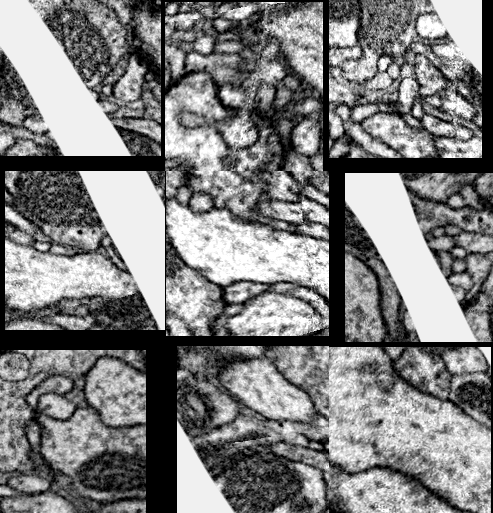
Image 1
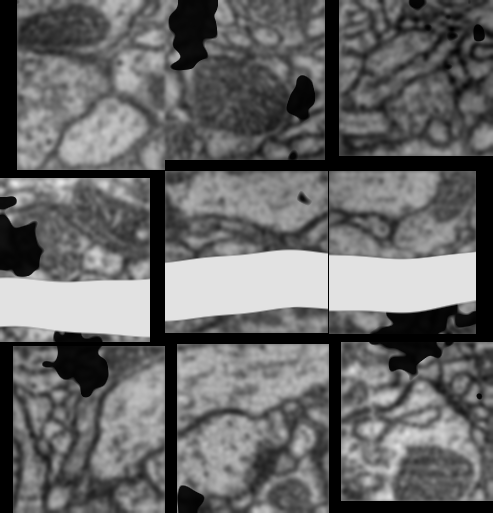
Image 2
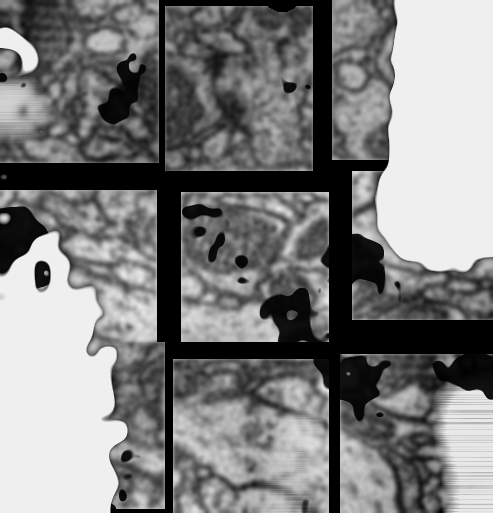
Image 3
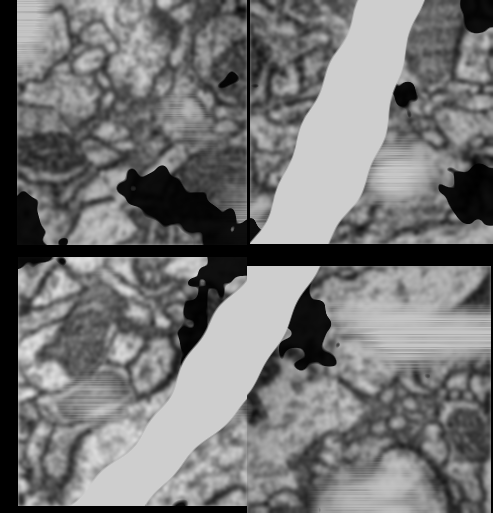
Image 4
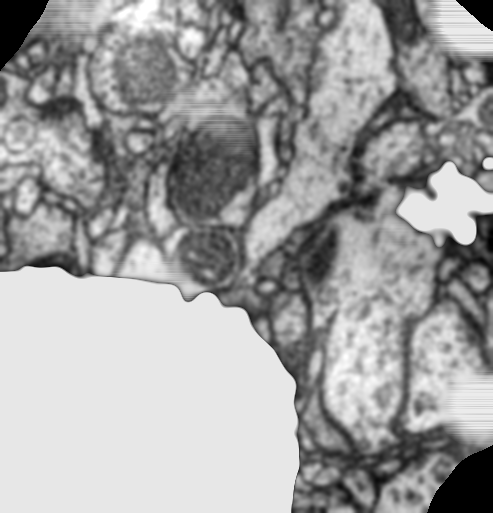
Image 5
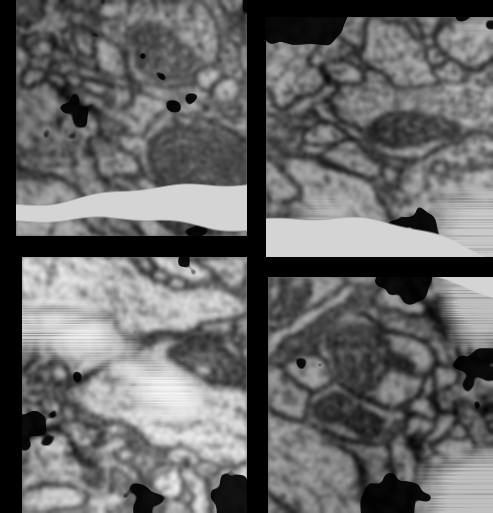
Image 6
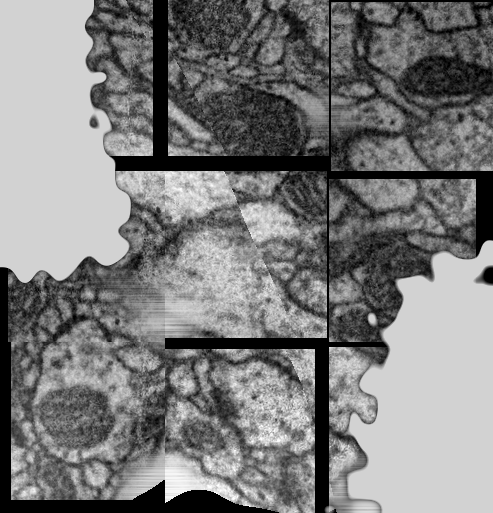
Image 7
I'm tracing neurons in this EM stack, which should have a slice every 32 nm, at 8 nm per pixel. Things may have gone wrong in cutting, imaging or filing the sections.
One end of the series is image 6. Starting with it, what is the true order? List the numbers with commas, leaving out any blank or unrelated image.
6, 4, 5, 7, 1, 2, 3

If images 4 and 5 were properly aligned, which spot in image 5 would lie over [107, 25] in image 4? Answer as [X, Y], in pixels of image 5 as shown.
[13, 161]

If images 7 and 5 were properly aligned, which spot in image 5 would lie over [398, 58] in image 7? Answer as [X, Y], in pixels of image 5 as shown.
[52, 237]

